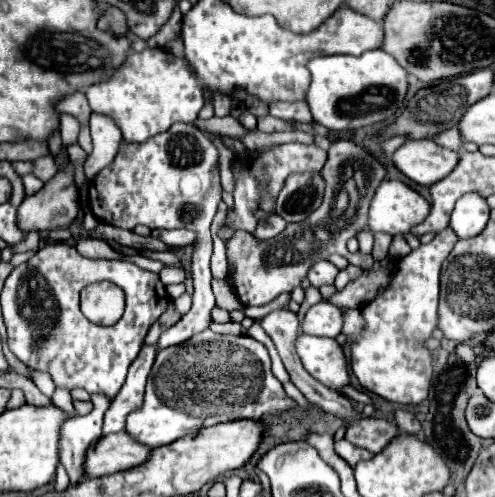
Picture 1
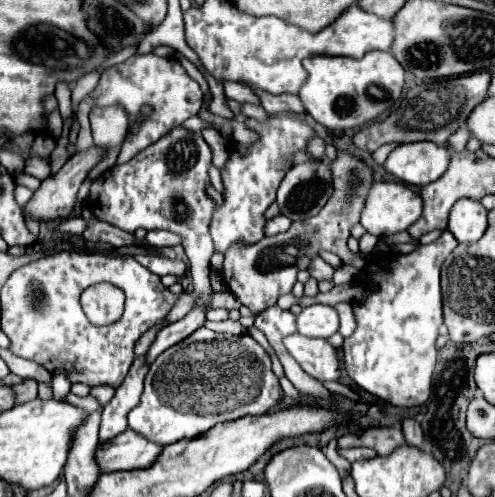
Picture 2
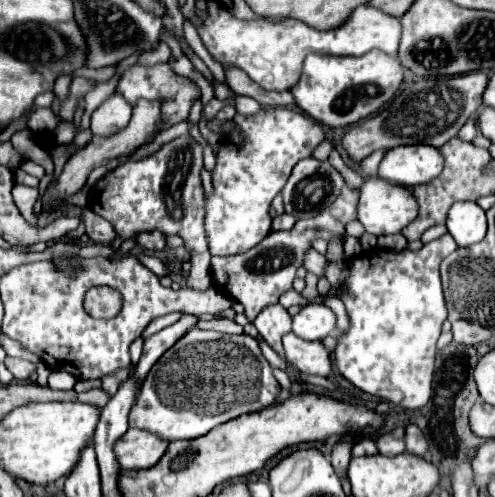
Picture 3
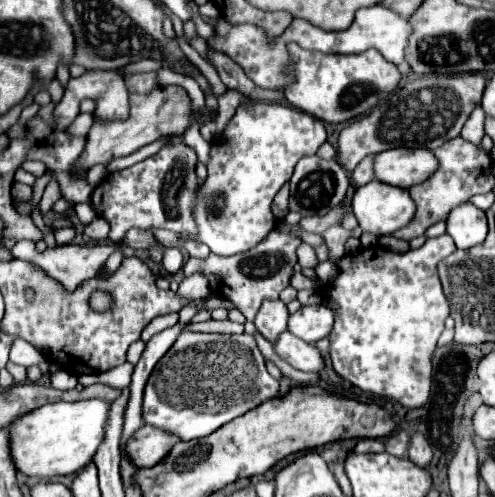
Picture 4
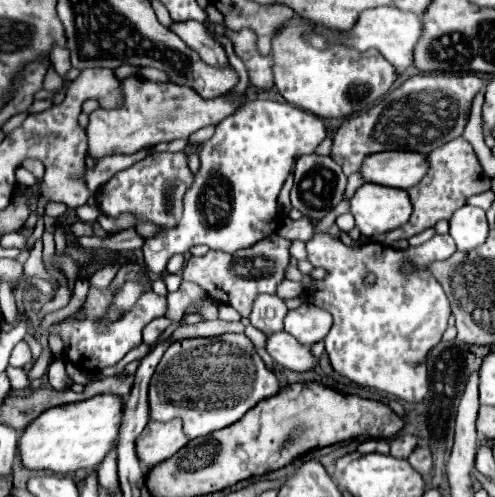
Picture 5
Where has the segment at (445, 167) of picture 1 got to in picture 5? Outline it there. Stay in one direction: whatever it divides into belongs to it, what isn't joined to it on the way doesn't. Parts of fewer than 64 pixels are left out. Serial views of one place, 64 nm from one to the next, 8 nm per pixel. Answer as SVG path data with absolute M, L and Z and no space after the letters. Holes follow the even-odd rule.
M402 150L378 152L364 160L360 172L368 182L408 190L428 172L428 156Z

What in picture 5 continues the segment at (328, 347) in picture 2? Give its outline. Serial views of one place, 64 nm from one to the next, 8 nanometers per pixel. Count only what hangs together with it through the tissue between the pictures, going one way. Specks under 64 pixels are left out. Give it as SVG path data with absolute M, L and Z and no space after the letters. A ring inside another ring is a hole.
M288 332L272 334L268 338L266 350L280 366L294 370L294 372L308 372L308 370L314 370L314 366L316 366L316 358L312 356L310 348L300 344Z

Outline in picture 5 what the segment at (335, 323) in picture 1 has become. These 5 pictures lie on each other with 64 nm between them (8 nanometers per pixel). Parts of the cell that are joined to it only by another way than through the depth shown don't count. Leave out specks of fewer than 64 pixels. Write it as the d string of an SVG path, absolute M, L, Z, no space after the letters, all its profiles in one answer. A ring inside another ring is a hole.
M302 304L300 308L290 310L284 320L284 330L306 346L324 340L330 326L332 326L332 314L314 304Z

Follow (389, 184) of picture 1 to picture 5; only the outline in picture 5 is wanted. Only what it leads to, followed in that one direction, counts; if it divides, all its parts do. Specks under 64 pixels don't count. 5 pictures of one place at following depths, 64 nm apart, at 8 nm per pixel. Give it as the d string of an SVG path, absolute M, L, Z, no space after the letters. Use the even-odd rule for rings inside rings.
M368 182L352 196L350 212L362 236L378 236L406 224L412 214L412 204L406 190Z

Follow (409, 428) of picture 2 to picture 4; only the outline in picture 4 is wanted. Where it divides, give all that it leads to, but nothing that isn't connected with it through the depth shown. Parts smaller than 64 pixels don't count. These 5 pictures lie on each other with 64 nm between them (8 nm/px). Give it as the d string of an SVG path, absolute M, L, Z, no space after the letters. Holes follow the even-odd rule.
M414 432L414 434L410 436L408 458L412 458L418 466L428 466L430 460L432 460L432 448L430 448L428 440L426 440L420 432Z

